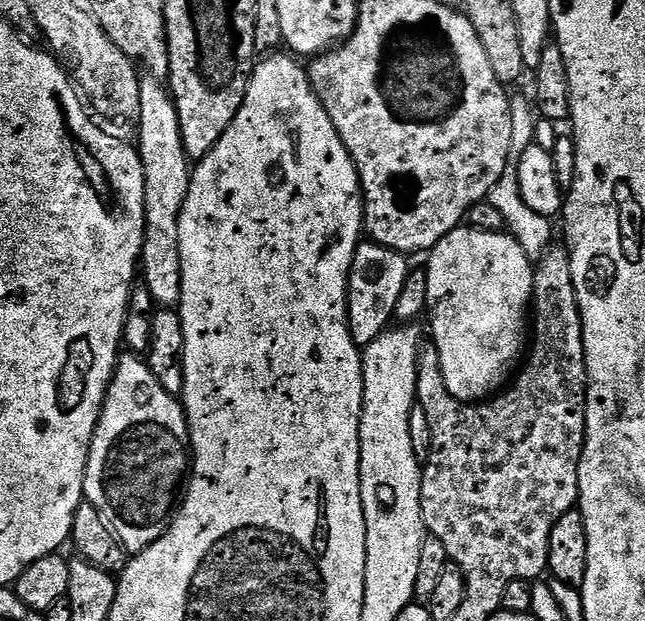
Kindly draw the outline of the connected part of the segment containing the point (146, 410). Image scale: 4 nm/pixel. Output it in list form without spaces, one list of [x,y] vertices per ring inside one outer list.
[[[121,355],[116,361],[116,373],[112,376],[100,411],[100,420],[96,423],[92,444],[88,448],[84,500],[95,506],[98,514],[102,514],[102,518],[119,538],[120,545],[129,554],[146,550],[158,538],[162,538],[165,525],[178,507],[182,485],[190,472],[191,446],[183,403],[162,390],[158,378],[154,378],[141,357],[139,360],[136,356]]]

